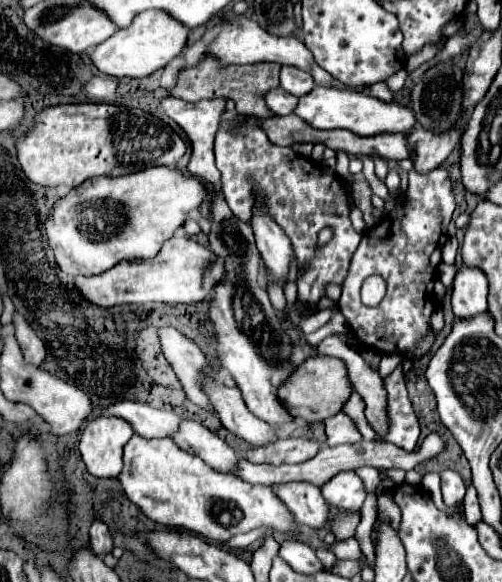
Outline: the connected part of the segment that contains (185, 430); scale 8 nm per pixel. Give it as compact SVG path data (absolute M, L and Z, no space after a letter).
M182 419L178 431L174 435L170 435L170 439L180 449L198 455L204 463L208 463L212 469L216 469L220 473L232 471L238 461L238 453L232 447L228 447L208 427L196 423L196 421L190 421L190 419Z

